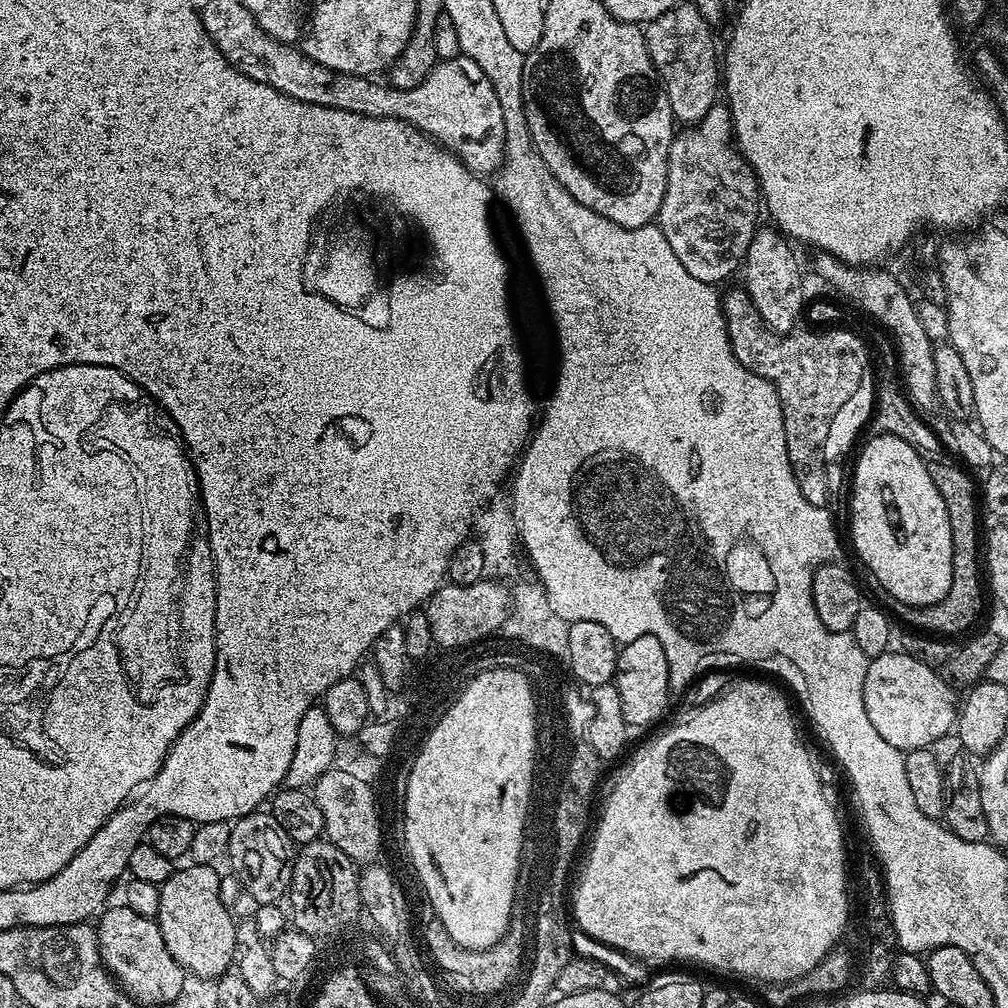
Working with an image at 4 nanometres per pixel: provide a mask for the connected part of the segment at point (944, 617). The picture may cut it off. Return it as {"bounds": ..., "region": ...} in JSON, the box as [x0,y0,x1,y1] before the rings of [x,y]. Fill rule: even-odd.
{"bounds":[890,520,986,637],"region":[[[950,520],[950,530],[952,531],[954,575],[947,594],[937,604],[928,604],[924,608],[913,608],[911,604],[899,602],[893,603],[891,605],[893,608],[890,608],[891,615],[901,625],[919,630],[924,634],[939,634],[941,637],[956,636],[959,632],[966,631],[979,618],[980,611],[984,608],[984,592],[986,596],[986,588],[982,583],[982,540],[972,540],[972,528],[968,528],[968,520]]]}

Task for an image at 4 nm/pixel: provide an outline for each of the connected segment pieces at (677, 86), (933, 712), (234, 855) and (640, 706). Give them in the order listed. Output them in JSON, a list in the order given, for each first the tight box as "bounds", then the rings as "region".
[{"bounds":[644,2,720,126],"region":[[[682,2],[649,21],[644,29],[647,50],[664,85],[673,119],[684,126],[696,124],[716,103],[720,90],[720,60],[712,28],[691,2]]]},{"bounds":[864,652,958,754],"region":[[[884,652],[868,661],[864,683],[866,714],[870,714],[870,723],[874,725],[874,730],[878,730],[878,734],[882,734],[882,738],[886,738],[886,742],[890,742],[890,746],[894,746],[899,752],[907,754],[919,748],[932,748],[947,737],[944,736],[947,732],[951,733],[955,729],[958,719],[958,696],[956,700],[952,691],[953,685],[931,664],[918,662],[918,658],[908,656],[904,652]]]},{"bounds":[226,810,288,905],"region":[[[257,810],[249,816],[241,816],[230,828],[229,846],[226,860],[232,863],[232,868],[244,879],[250,895],[256,899],[257,905],[274,904],[281,897],[281,887],[285,885],[288,873],[288,842],[280,828],[269,819],[271,811]]]},{"bounds":[614,636,670,729],"region":[[[639,636],[623,645],[616,653],[614,683],[618,698],[622,698],[622,718],[626,718],[630,726],[651,729],[651,724],[658,723],[667,714],[670,697],[670,662],[666,662],[662,642],[653,636]]]}]

